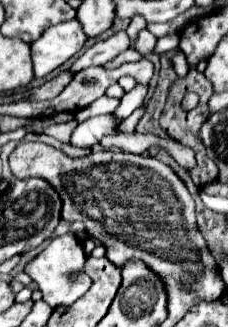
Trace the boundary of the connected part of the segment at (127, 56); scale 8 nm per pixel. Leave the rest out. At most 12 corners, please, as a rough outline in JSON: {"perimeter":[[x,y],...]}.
{"perimeter":[[129,47],[113,61],[103,65],[105,69],[117,69],[123,63],[139,61],[141,55]]}

